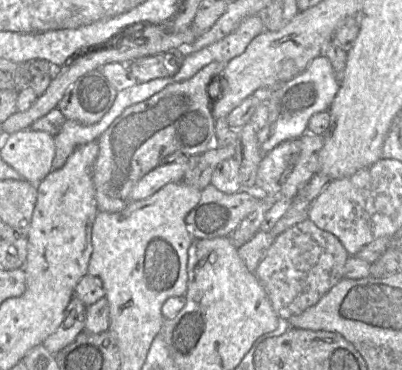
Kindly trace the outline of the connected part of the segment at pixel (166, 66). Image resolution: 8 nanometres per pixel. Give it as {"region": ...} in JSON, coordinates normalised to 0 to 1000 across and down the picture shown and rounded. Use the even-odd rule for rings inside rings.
{"region":[[[425,132],[415,141],[343,157],[316,176],[343,222],[358,224],[438,203],[463,149],[455,132]]]}

